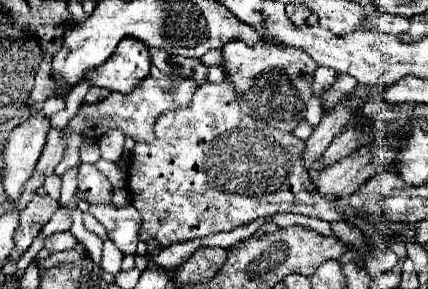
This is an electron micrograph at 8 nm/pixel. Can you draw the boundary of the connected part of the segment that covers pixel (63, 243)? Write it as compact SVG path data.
M67 230L67 232L57 232L57 234L51 234L47 240L45 240L45 246L49 252L61 252L61 250L69 250L69 248L75 248L77 244L77 238Z

